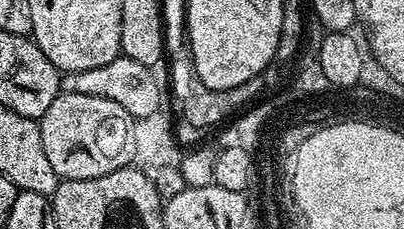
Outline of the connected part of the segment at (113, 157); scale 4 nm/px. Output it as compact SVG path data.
M62 91L56 101L48 105L48 113L44 113L38 120L38 128L40 141L44 141L44 154L59 180L95 179L127 166L133 160L136 153L134 123L135 119L122 106L116 105L116 101L108 101L108 97L87 97L85 93Z

